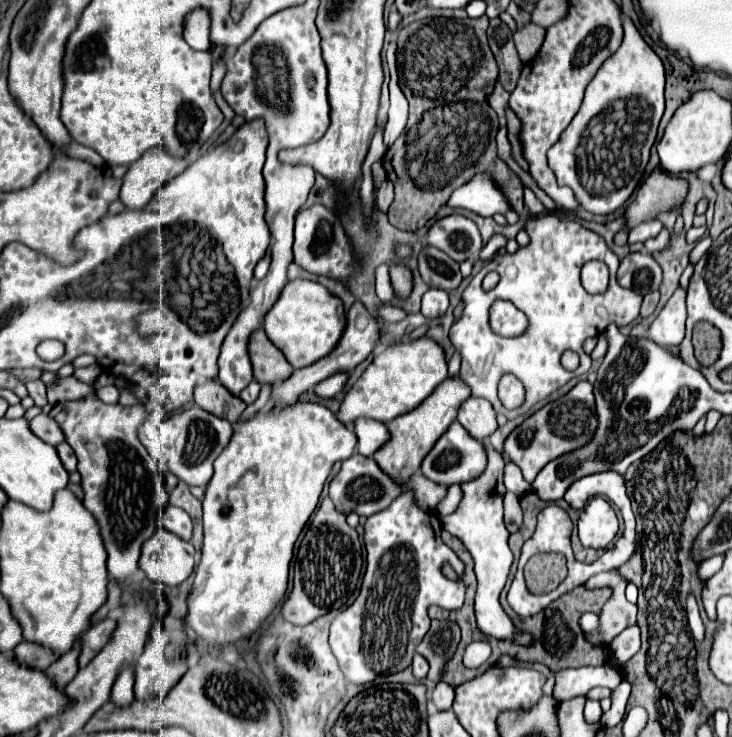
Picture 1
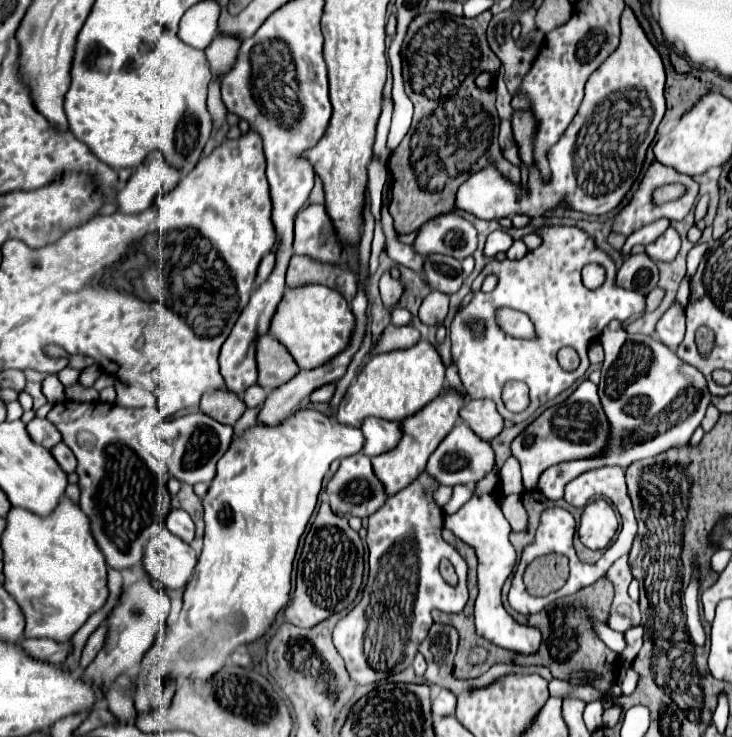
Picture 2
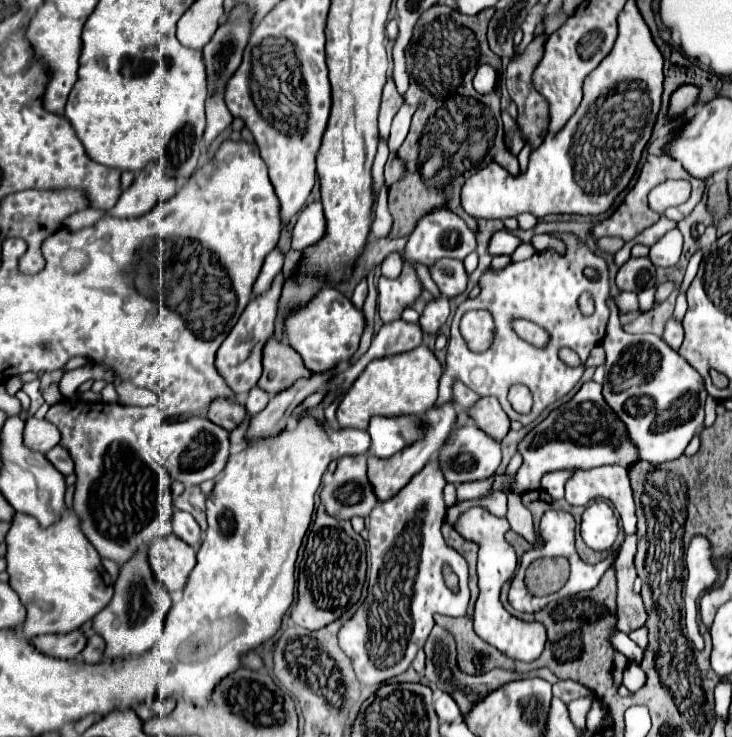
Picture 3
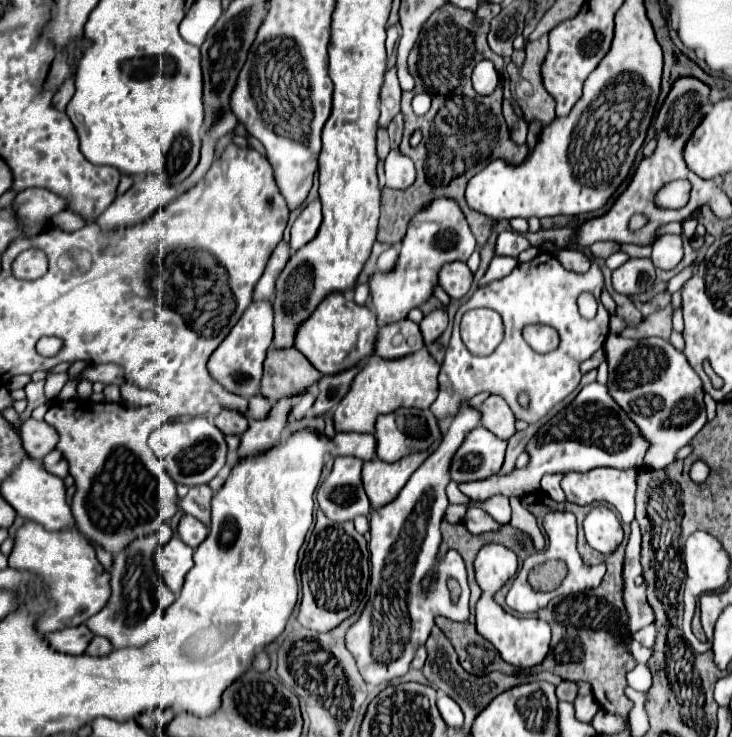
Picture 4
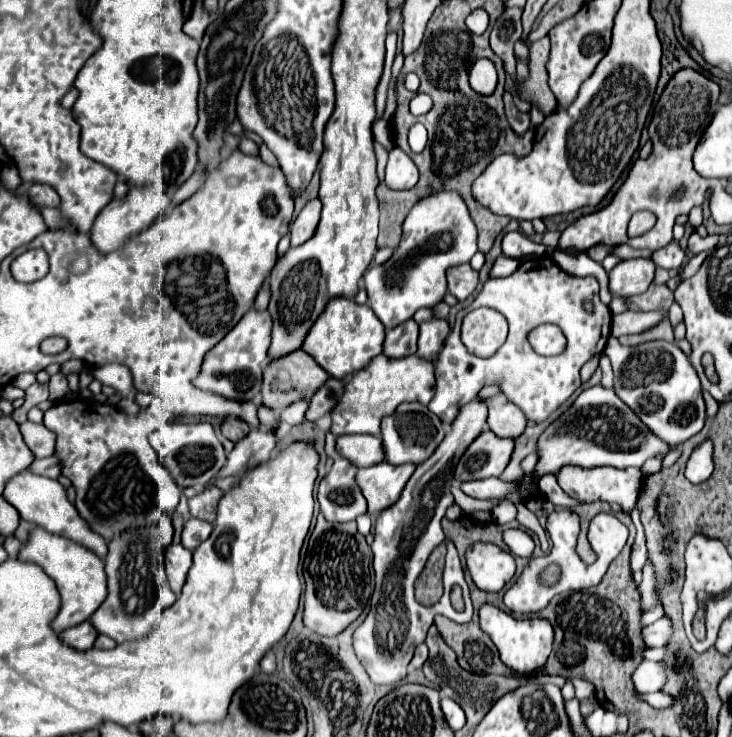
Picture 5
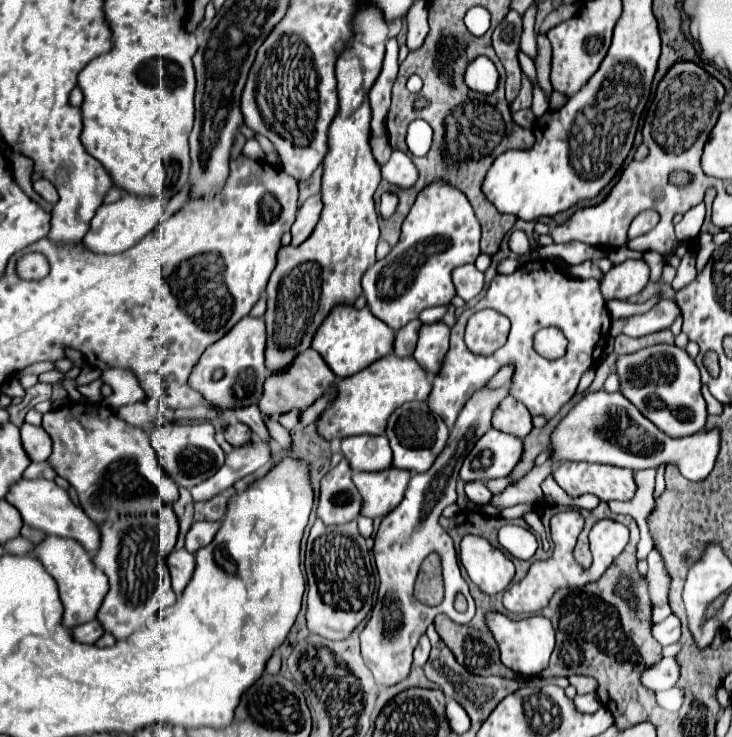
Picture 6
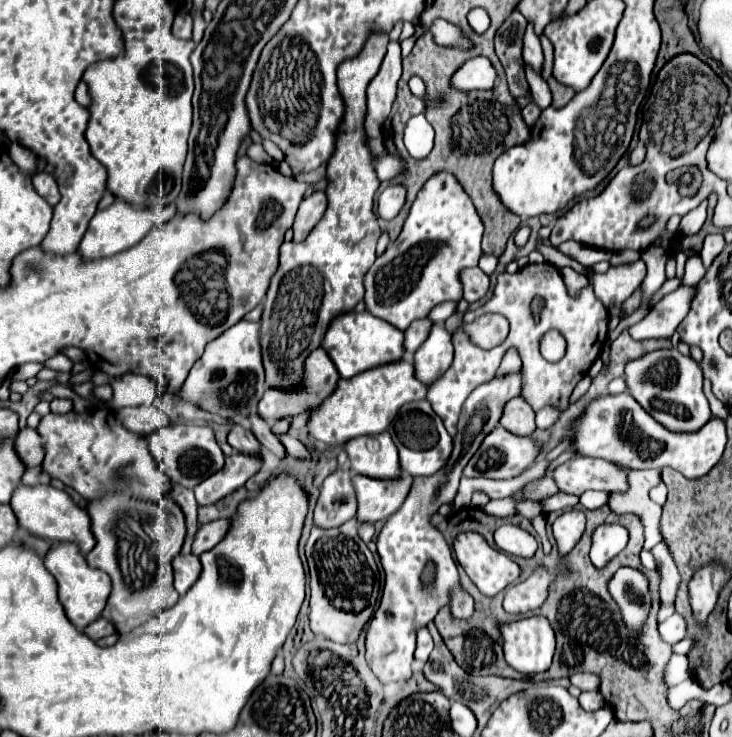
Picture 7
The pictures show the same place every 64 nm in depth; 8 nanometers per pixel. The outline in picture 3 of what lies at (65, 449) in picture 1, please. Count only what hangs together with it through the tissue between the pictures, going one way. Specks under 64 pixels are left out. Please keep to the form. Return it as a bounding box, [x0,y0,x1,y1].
[48,444,74,476]

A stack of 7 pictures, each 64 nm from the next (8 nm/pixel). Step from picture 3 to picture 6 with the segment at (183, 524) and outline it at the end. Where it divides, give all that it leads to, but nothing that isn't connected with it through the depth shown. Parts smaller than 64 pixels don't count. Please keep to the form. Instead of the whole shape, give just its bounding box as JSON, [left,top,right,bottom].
[186,522,218,552]

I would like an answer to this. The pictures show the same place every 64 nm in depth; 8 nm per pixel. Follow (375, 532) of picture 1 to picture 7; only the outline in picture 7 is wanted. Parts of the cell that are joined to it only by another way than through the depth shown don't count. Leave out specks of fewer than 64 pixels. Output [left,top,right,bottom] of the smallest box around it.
[366,374,520,684]

